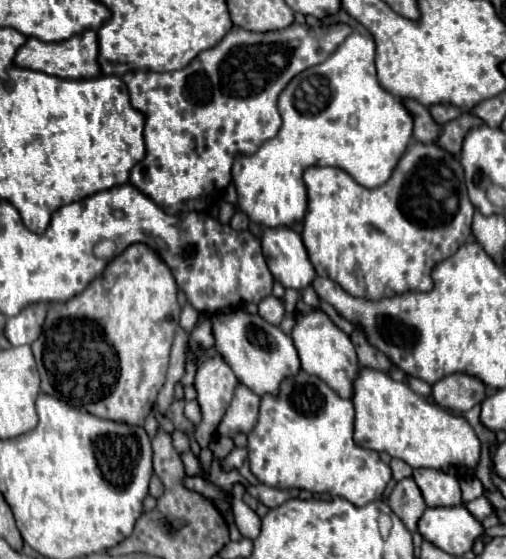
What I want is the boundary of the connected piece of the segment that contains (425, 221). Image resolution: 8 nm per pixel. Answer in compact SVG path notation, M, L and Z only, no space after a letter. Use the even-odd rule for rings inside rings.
M410 143L392 177L376 189L364 189L348 173L336 167L308 167L302 181L308 193L308 209L302 231L308 257L320 277L330 277L354 297L378 301L406 291L430 291L430 269L438 261L454 255L472 231L474 205L468 199L466 183L462 185L462 165L434 143Z

